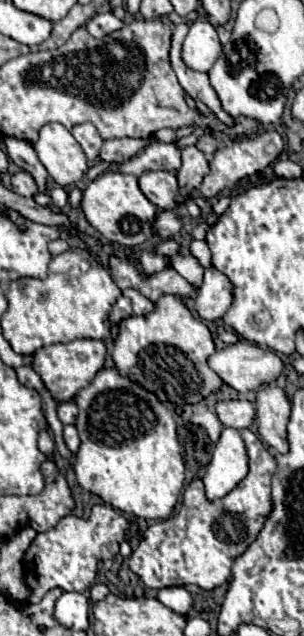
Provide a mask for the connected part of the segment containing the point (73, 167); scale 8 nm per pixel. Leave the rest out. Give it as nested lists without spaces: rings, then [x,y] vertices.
[[[44,124],[40,128],[38,140],[32,146],[34,146],[36,154],[38,154],[38,160],[44,164],[44,168],[48,170],[48,174],[54,178],[56,184],[70,186],[70,184],[74,184],[74,182],[84,178],[84,174],[88,170],[86,156],[82,152],[80,144],[74,140],[74,136],[62,124]]]

